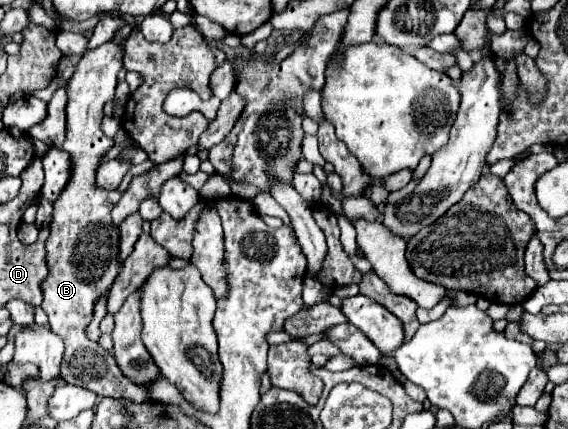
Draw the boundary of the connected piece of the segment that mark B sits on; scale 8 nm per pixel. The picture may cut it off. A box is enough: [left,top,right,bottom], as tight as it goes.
[43,39,151,403]

